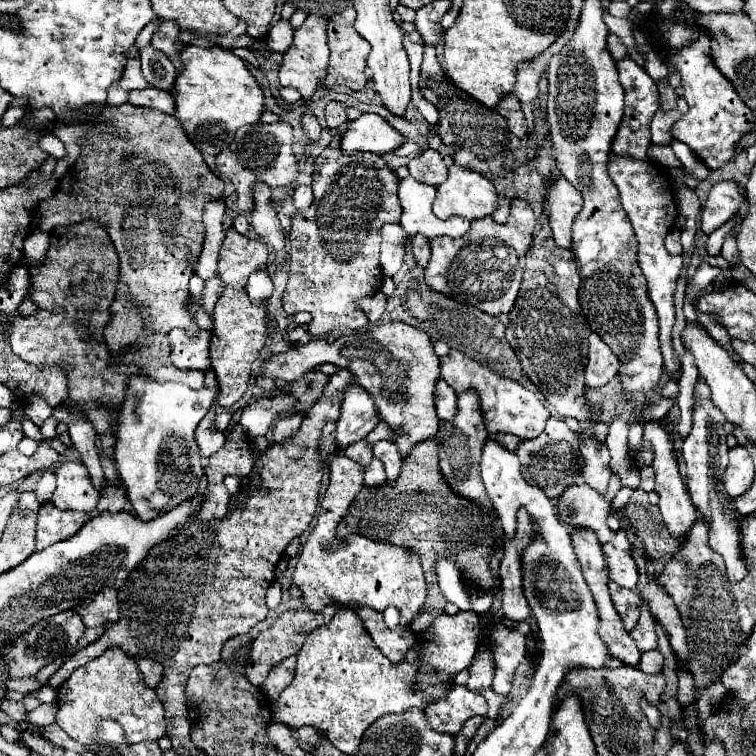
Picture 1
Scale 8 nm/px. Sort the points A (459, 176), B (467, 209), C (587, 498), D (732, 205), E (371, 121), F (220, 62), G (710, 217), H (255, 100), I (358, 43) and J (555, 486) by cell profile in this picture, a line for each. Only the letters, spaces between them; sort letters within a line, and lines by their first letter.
A B
C
D G
E
F H
I
J

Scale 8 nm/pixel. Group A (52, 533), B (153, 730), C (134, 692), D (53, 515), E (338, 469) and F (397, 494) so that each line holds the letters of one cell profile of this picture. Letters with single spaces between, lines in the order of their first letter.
A D
B C
E
F

